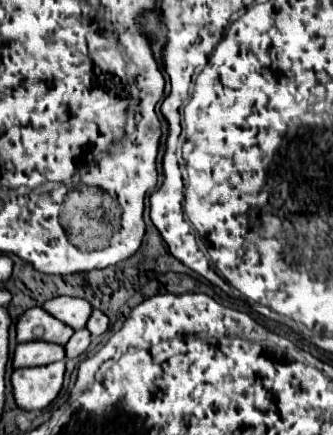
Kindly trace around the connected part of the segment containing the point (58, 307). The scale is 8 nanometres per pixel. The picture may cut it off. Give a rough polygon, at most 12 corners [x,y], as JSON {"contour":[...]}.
{"contour":[[80,297],[42,305],[56,319],[84,329],[94,307]]}

